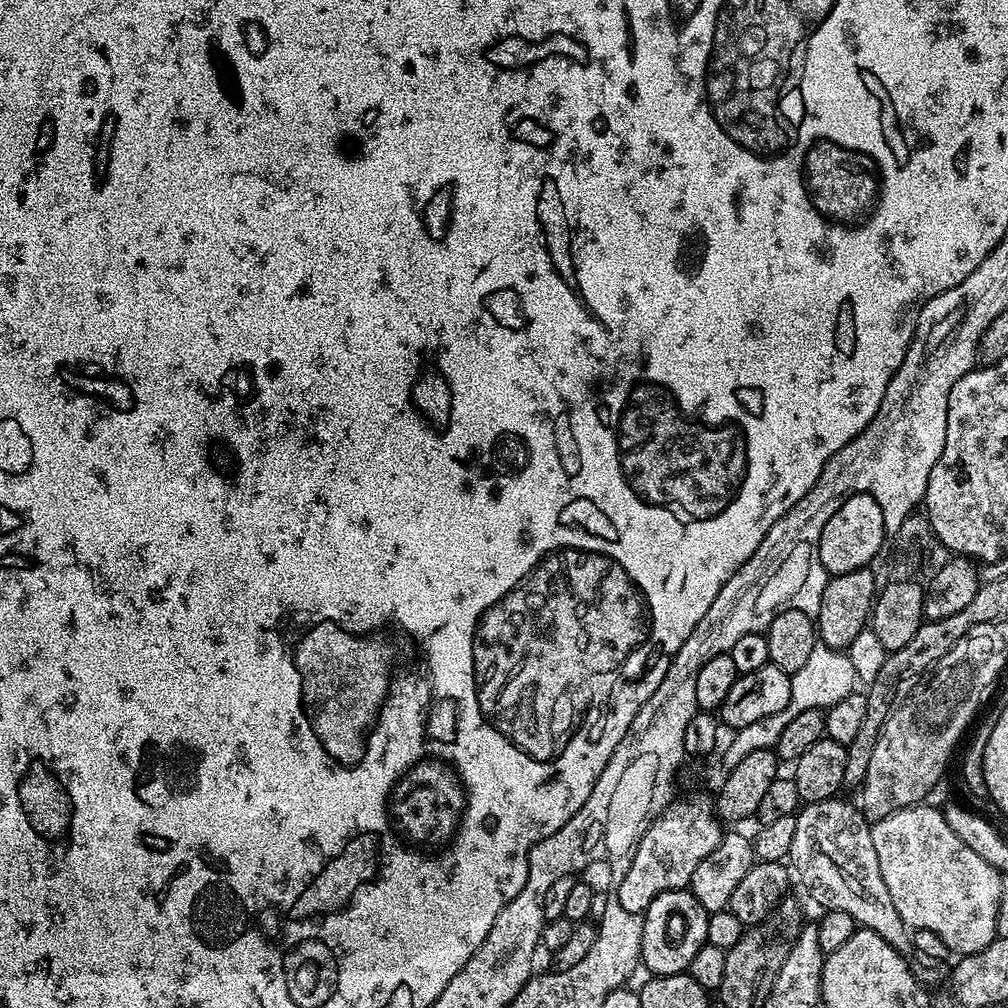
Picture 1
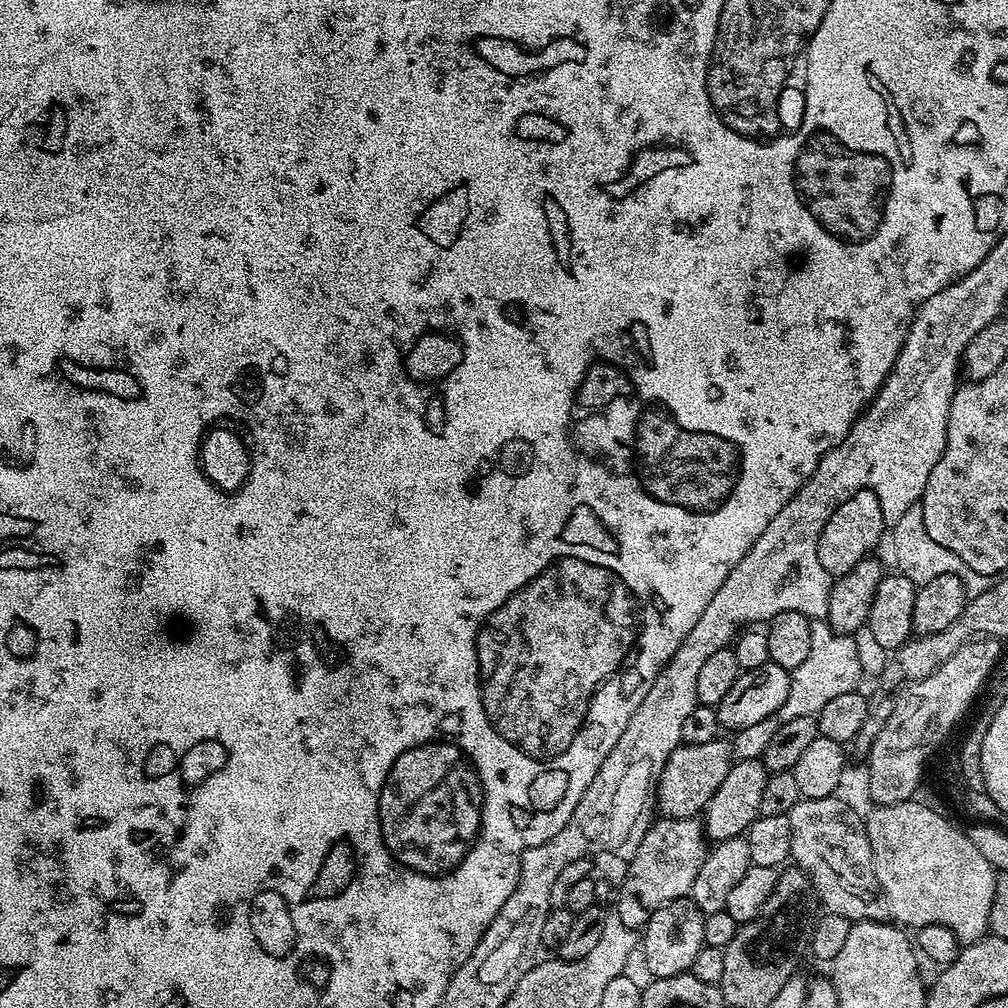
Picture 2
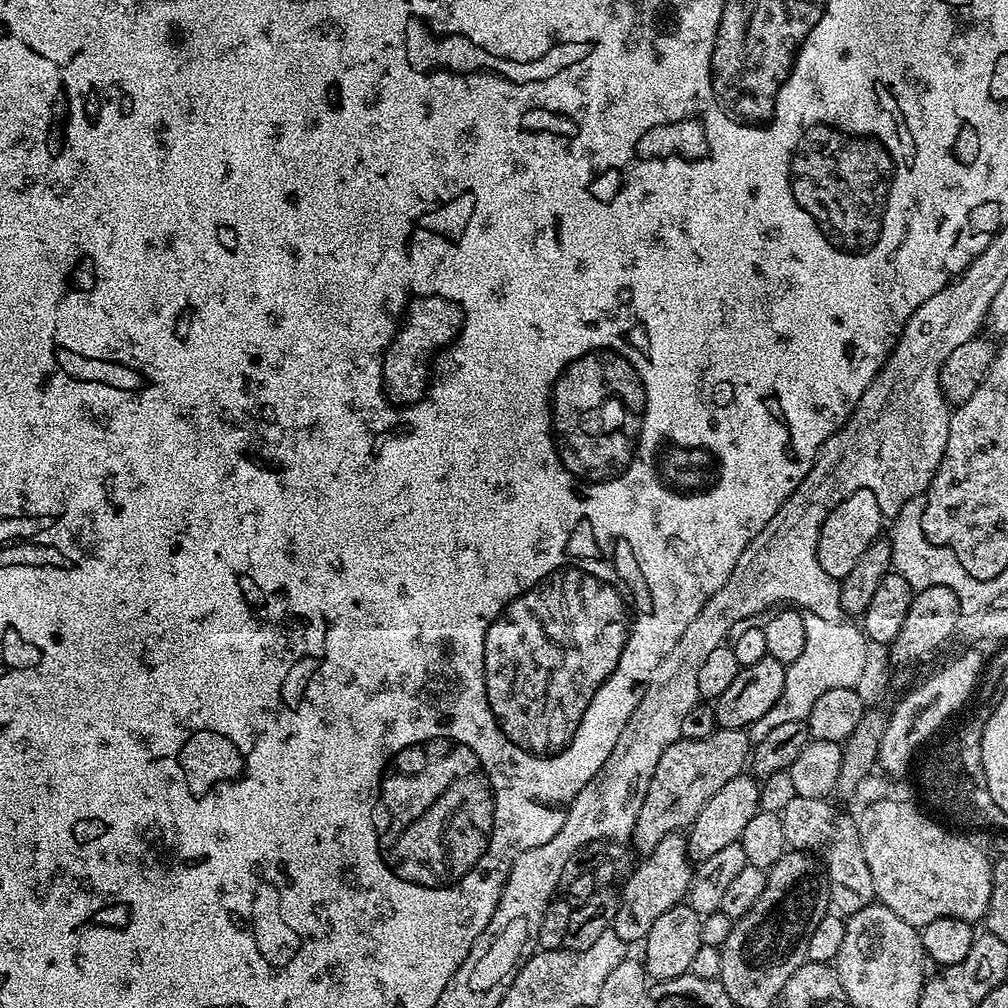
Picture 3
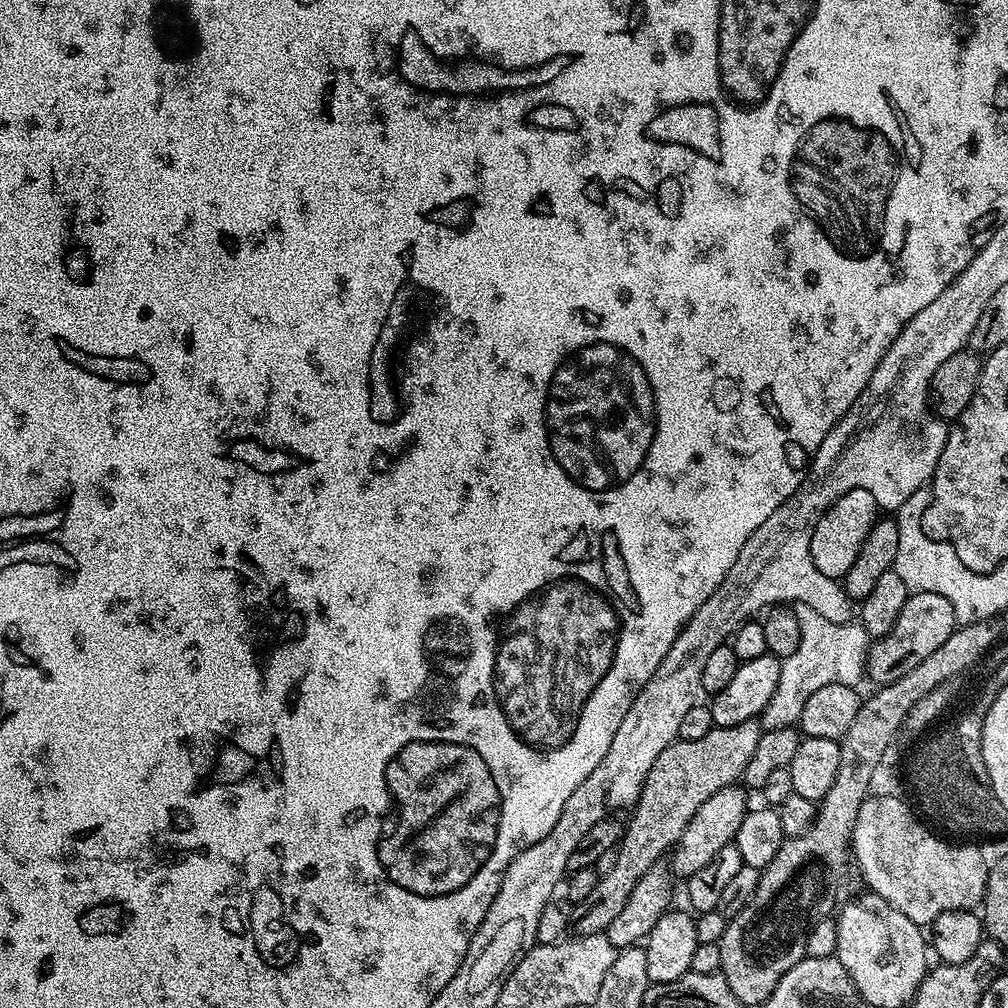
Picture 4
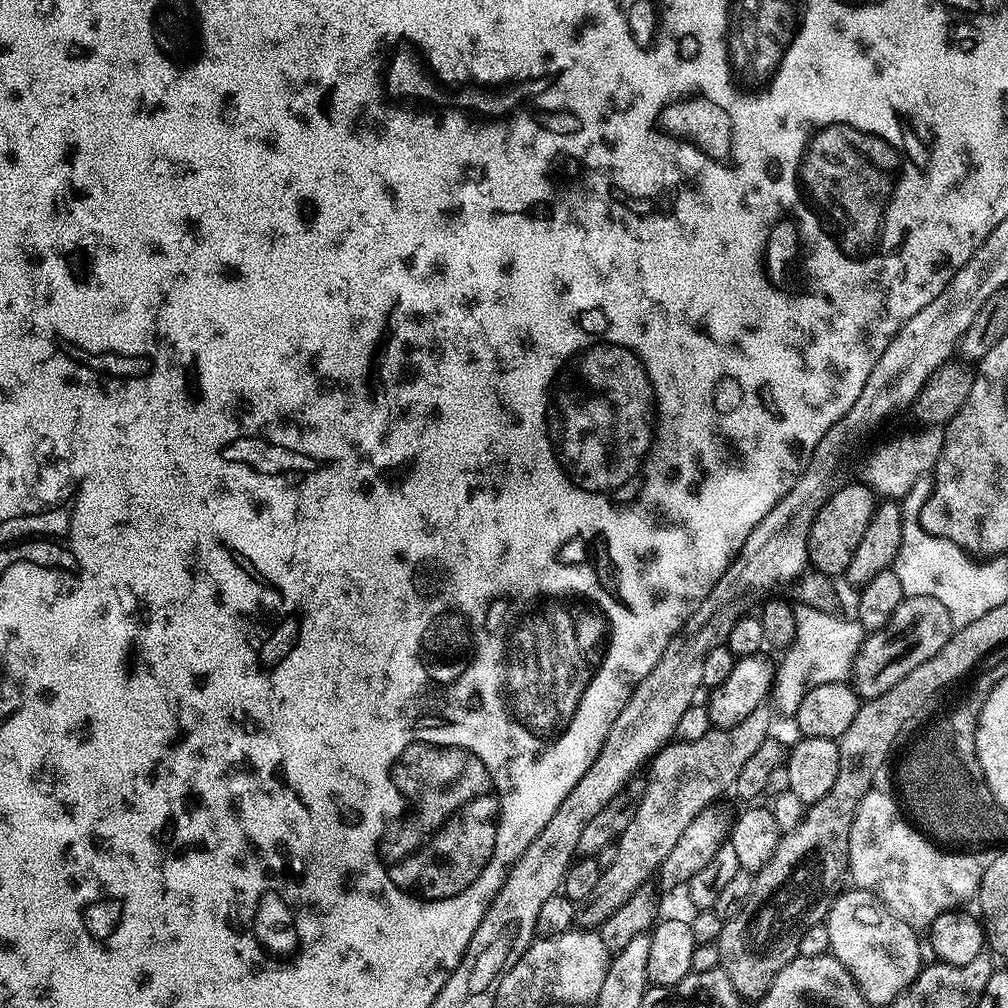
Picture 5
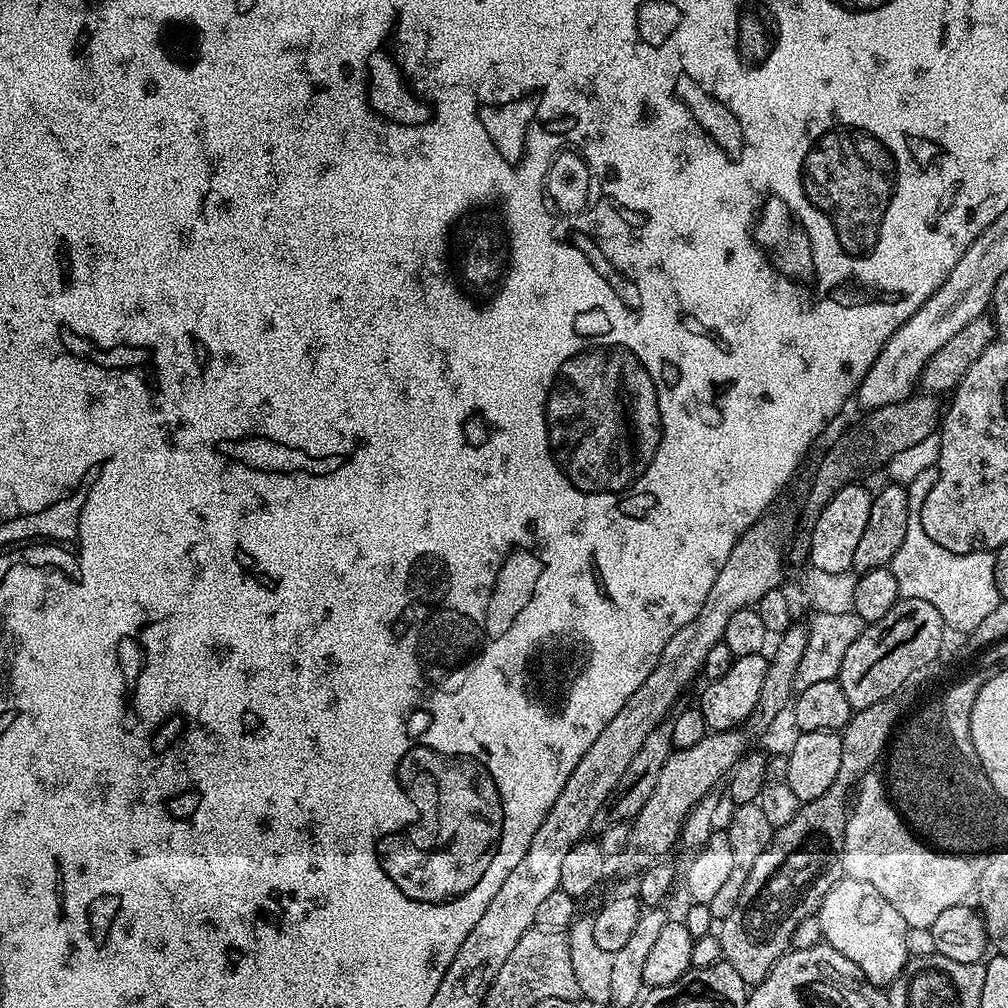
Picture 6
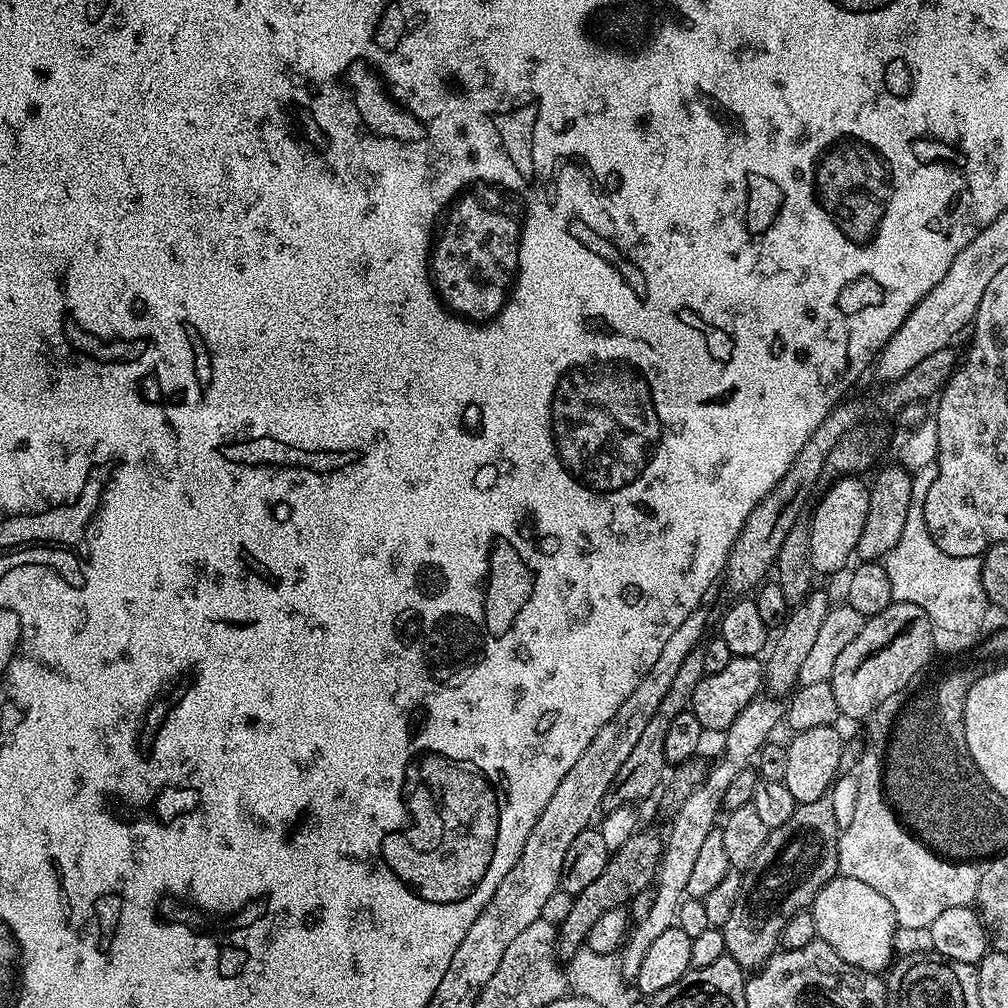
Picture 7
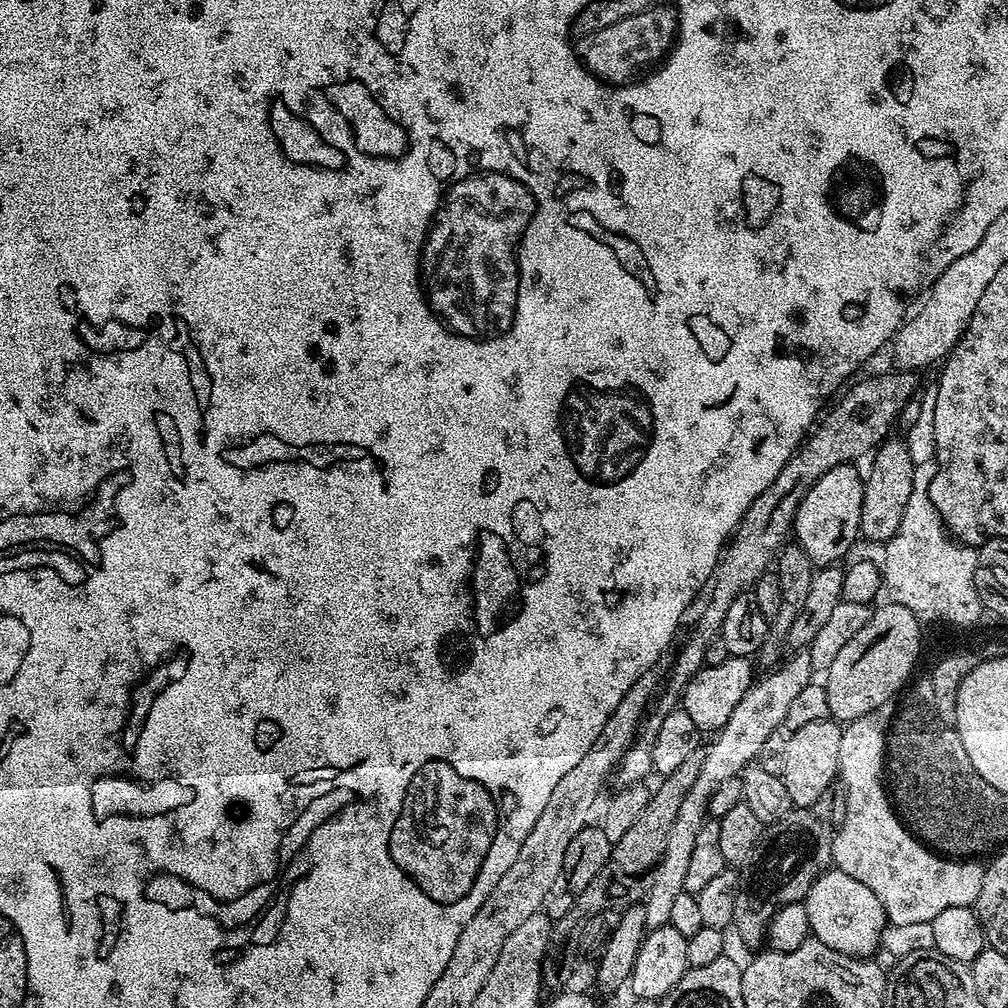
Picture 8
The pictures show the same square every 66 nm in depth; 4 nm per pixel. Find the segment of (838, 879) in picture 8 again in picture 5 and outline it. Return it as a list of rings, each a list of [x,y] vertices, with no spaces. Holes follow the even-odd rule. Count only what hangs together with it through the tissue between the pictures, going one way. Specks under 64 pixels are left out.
[[[853,887],[833,899],[826,923],[830,930],[830,952],[854,978],[860,993],[874,1006],[891,1006],[920,973],[921,937],[898,914],[894,914],[872,892]]]

